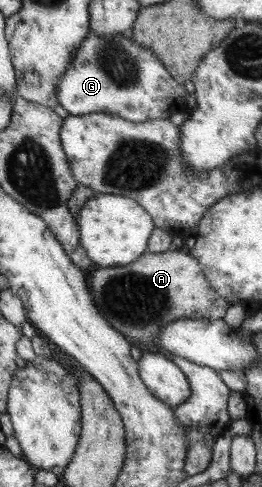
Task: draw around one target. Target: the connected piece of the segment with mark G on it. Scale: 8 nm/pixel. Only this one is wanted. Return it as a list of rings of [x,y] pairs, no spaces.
[[[89,30],[71,65],[57,78],[59,105],[77,116],[110,113],[135,123],[169,119],[173,113],[188,111],[187,96],[184,84],[169,74],[153,50],[137,44],[130,32],[103,38]]]

